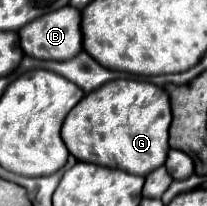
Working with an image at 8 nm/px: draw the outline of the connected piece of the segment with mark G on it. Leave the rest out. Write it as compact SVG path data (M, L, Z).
M113 80L83 96L67 114L61 138L69 152L81 162L147 176L151 170L165 164L169 152L169 124L171 106L163 88L141 80Z

